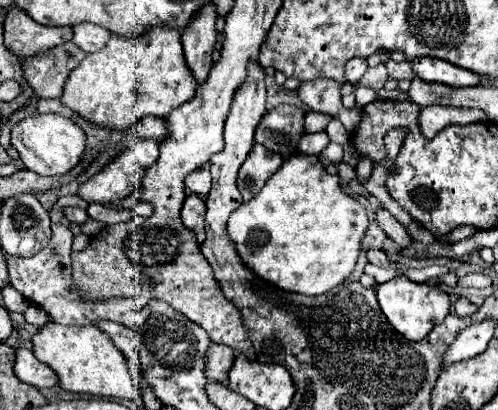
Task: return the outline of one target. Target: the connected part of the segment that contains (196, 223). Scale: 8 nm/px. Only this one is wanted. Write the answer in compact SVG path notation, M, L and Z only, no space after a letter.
M190 194L182 206L182 222L186 228L192 228L196 232L198 244L204 242L204 214L206 214L204 200L196 194Z

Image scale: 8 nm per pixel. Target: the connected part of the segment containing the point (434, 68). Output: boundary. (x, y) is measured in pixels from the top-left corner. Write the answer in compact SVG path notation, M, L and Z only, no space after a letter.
M422 58L414 60L412 64L416 76L426 82L440 82L448 86L478 86L482 80L480 74L438 58Z

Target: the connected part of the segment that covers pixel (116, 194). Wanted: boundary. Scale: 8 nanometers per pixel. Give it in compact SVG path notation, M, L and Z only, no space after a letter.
M126 150L114 162L110 162L102 172L86 180L80 190L78 198L88 204L116 204L126 200L134 190L142 186L144 170L138 166L134 152Z

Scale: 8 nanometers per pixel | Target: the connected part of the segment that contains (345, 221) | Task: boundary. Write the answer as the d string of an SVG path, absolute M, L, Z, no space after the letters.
M308 154L290 156L274 172L268 184L250 202L244 202L238 210L234 210L228 220L230 238L236 242L244 264L248 264L260 278L282 290L310 296L324 294L350 276L356 266L366 230L368 212L364 206L356 198L344 194L338 176L328 174L318 156Z

